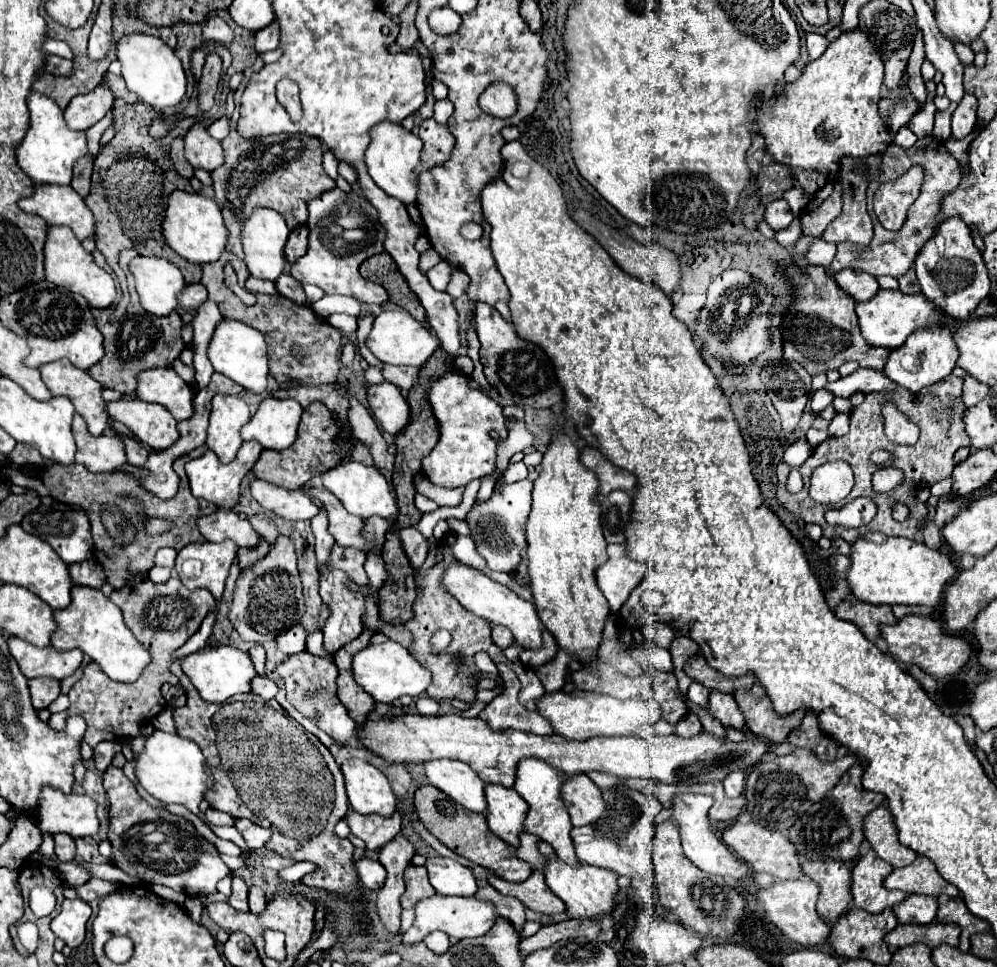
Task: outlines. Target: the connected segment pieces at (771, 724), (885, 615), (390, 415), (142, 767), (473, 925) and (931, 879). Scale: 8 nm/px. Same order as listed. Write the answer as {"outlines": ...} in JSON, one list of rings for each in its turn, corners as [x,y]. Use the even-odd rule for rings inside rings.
{"outlines":[[[[760,681],[754,683],[750,691],[738,691],[734,693],[740,709],[744,711],[746,725],[754,735],[760,735],[768,741],[780,743],[786,739],[786,735],[796,729],[806,713],[806,709],[798,709],[790,715],[778,715],[772,707],[770,697],[766,695],[766,689]]],[[[856,597],[844,599],[836,607],[836,617],[842,621],[850,621],[858,625],[858,629],[874,643],[882,637],[880,625],[894,625],[898,619],[892,613],[892,607],[888,605],[870,605],[866,601],[860,601]]],[[[382,381],[378,385],[366,383],[366,393],[370,411],[384,431],[396,435],[398,431],[402,431],[402,427],[406,427],[410,411],[406,399],[396,385],[390,385],[388,381]]],[[[154,731],[146,739],[144,751],[136,757],[136,771],[134,773],[136,773],[138,783],[152,797],[156,797],[162,803],[178,803],[178,805],[184,805],[186,809],[190,809],[192,813],[198,815],[219,838],[232,841],[242,850],[249,851],[242,835],[234,826],[214,826],[204,819],[204,813],[202,811],[198,811],[198,805],[204,799],[206,791],[214,785],[214,777],[212,777],[212,769],[208,767],[202,751],[198,749],[198,745],[194,741],[184,739],[180,735],[170,735],[170,733]]],[[[434,895],[432,899],[422,899],[416,905],[416,921],[414,925],[402,933],[404,943],[416,943],[422,941],[432,931],[444,931],[454,939],[466,939],[466,937],[482,937],[486,935],[494,923],[496,923],[496,905],[492,901],[482,901],[476,897],[444,897]]],[[[918,855],[914,863],[908,867],[894,869],[884,879],[886,889],[900,889],[908,895],[922,893],[922,895],[940,895],[946,893],[948,897],[958,897],[958,889],[950,883],[946,883],[940,873],[936,871],[934,863],[928,857]]]]}

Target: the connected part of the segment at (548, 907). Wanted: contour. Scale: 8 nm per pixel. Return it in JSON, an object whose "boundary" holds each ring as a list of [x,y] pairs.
{"boundary":[[[536,869],[522,883],[510,883],[510,881],[498,877],[498,875],[490,875],[490,885],[494,889],[498,889],[502,895],[512,895],[512,897],[520,899],[532,911],[546,913],[546,915],[556,915],[556,913],[566,911],[564,901],[560,897],[556,897],[550,891],[550,887],[546,885],[542,869]]]}

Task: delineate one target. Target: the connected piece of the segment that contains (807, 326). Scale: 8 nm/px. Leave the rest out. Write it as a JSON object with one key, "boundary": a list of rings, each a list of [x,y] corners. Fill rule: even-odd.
{"boundary":[[[788,265],[788,275],[796,287],[798,301],[786,311],[786,319],[782,325],[786,359],[798,361],[812,375],[820,373],[822,365],[842,365],[850,359],[858,361],[860,367],[882,369],[882,365],[886,365],[890,349],[872,347],[860,337],[860,327],[856,319],[858,301],[844,293],[824,267],[808,265],[804,269],[798,269],[796,265]]]}

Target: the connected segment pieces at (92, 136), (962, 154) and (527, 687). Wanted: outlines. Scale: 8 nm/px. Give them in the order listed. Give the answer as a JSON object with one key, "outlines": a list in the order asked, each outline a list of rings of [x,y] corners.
{"outlines":[[[[106,115],[102,121],[98,121],[94,127],[90,127],[86,131],[86,137],[88,137],[88,149],[92,155],[96,155],[100,151],[100,137],[102,133],[108,129],[108,125],[112,123],[112,115]]],[[[978,125],[972,129],[972,133],[970,135],[966,135],[964,139],[948,139],[946,141],[946,149],[948,149],[948,153],[958,161],[958,165],[960,165],[960,173],[962,173],[962,177],[966,177],[968,173],[970,173],[970,165],[968,165],[968,149],[970,149],[970,143],[978,137],[978,133],[980,133],[980,129],[978,129]]],[[[514,661],[512,663],[512,669],[518,673],[520,677],[520,683],[522,683],[522,693],[520,693],[520,703],[530,709],[530,711],[536,711],[536,701],[544,695],[544,687],[540,683],[540,679],[536,677],[536,673],[522,665],[520,661]]]]}

